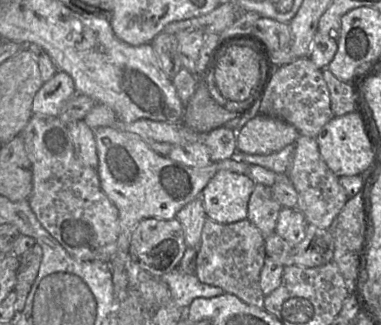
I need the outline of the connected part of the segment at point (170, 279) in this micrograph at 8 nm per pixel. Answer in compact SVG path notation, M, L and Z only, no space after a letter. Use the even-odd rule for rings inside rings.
M175 269L162 277L160 279L167 284L170 299L182 309L188 309L196 298L212 298L225 293L220 287L202 283L196 274L185 274Z

